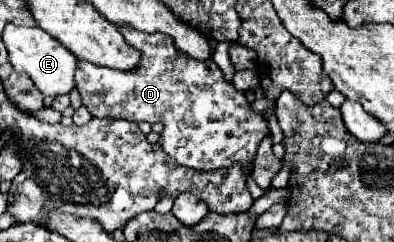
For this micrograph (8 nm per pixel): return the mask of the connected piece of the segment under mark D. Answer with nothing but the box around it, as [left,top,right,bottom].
[75,25,269,171]

